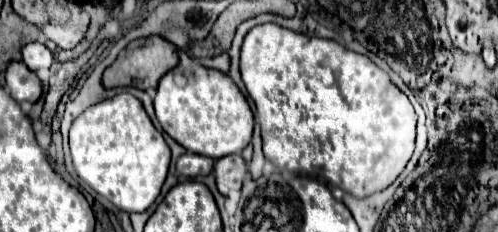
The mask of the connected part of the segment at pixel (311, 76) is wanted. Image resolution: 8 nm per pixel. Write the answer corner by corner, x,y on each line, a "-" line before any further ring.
261,24
251,28
243,40
241,78
257,108
263,154
279,170
321,174
333,186
355,198
365,198
391,186
411,160
417,114
409,98
363,54
325,38
311,38
275,24

